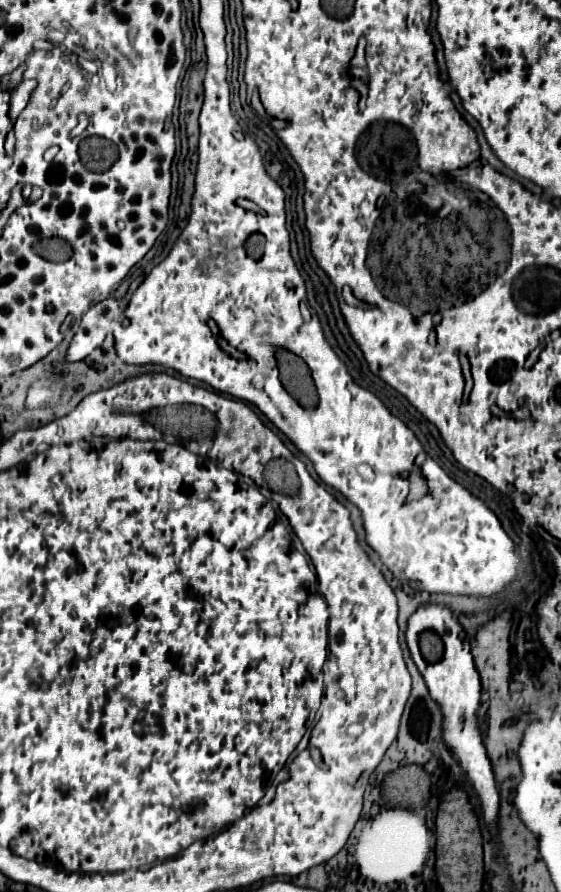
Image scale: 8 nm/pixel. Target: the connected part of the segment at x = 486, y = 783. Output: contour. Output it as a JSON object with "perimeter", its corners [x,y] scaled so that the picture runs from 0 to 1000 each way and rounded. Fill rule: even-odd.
{"perimeter":[[[763,676],[763,678],[749,678],[727,694],[727,703],[724,703],[724,723],[731,728],[731,737],[742,743],[749,757],[756,759],[766,779],[777,784],[777,788],[784,788],[784,795],[791,797],[791,831],[802,837],[806,846],[816,851],[827,869],[834,871],[834,876],[841,878],[841,882],[848,885],[848,891],[856,896],[859,902],[859,916],[866,920],[866,925],[873,927],[873,932],[884,932],[884,916],[888,916],[888,902],[891,902],[891,889],[884,885],[881,878],[881,867],[877,867],[877,858],[873,851],[863,842],[863,833],[852,820],[852,790],[856,790],[856,757],[845,750],[845,741],[838,734],[838,719],[824,705],[824,701],[809,694],[806,685],[791,678],[781,676]],[[770,705],[784,712],[784,716],[791,719],[791,734],[781,743],[766,746],[756,741],[749,728],[745,728],[745,710]]]}

